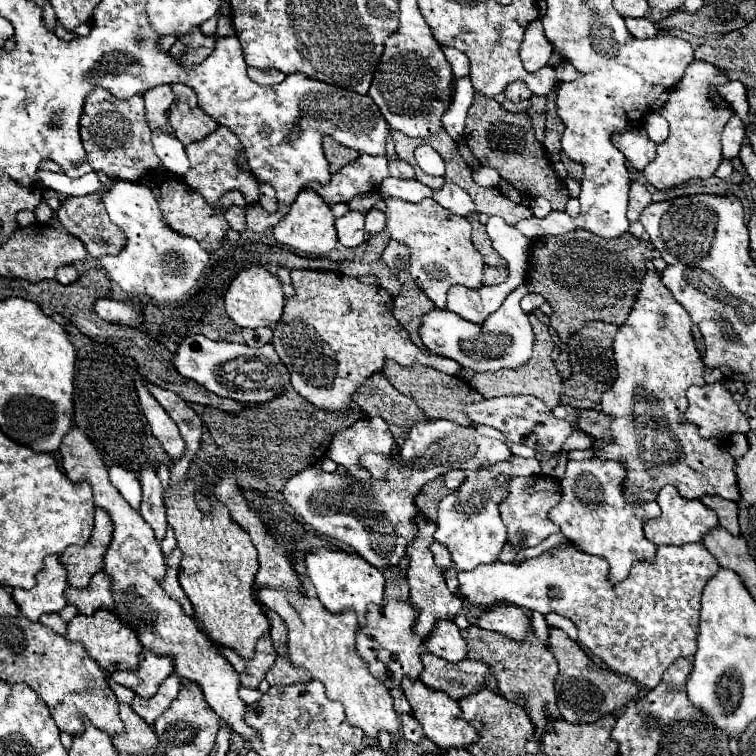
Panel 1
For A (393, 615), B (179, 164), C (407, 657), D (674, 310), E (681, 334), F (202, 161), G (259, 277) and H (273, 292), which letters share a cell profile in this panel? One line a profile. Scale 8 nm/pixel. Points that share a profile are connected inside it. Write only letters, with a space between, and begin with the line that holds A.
A C
B
D E
F
G H

